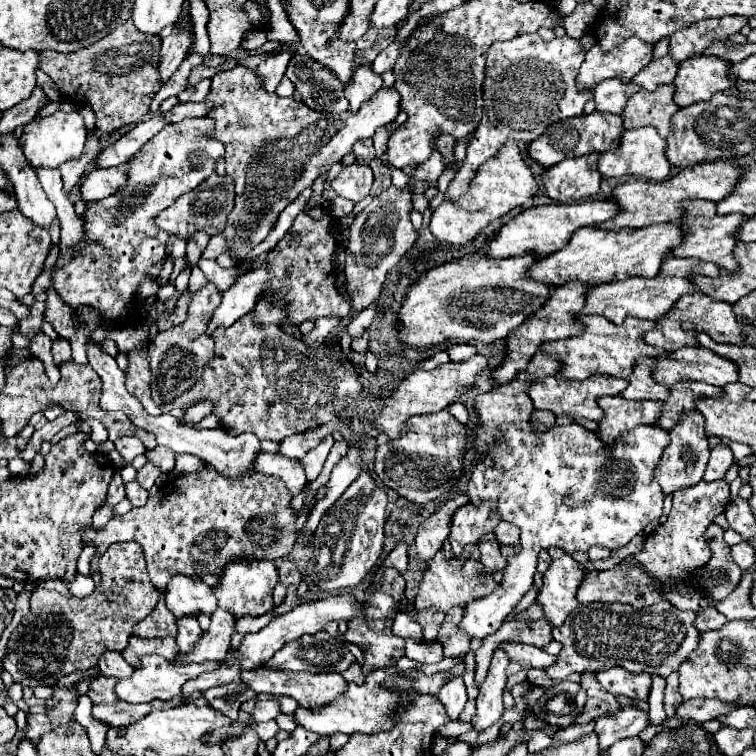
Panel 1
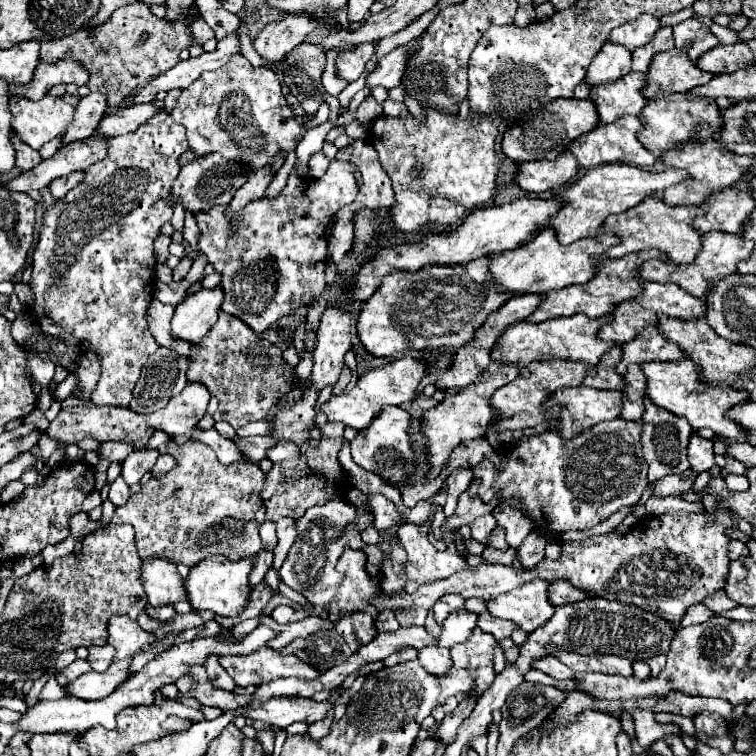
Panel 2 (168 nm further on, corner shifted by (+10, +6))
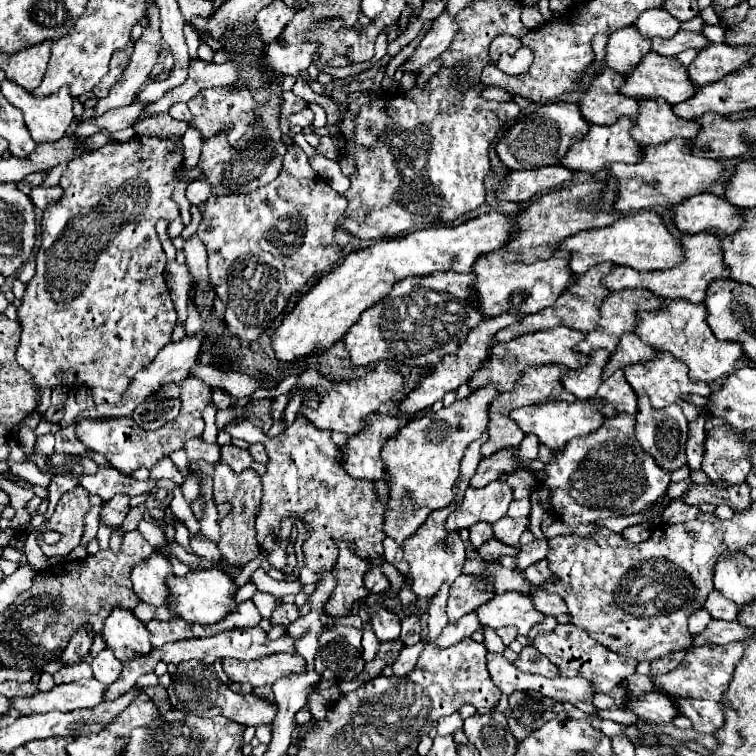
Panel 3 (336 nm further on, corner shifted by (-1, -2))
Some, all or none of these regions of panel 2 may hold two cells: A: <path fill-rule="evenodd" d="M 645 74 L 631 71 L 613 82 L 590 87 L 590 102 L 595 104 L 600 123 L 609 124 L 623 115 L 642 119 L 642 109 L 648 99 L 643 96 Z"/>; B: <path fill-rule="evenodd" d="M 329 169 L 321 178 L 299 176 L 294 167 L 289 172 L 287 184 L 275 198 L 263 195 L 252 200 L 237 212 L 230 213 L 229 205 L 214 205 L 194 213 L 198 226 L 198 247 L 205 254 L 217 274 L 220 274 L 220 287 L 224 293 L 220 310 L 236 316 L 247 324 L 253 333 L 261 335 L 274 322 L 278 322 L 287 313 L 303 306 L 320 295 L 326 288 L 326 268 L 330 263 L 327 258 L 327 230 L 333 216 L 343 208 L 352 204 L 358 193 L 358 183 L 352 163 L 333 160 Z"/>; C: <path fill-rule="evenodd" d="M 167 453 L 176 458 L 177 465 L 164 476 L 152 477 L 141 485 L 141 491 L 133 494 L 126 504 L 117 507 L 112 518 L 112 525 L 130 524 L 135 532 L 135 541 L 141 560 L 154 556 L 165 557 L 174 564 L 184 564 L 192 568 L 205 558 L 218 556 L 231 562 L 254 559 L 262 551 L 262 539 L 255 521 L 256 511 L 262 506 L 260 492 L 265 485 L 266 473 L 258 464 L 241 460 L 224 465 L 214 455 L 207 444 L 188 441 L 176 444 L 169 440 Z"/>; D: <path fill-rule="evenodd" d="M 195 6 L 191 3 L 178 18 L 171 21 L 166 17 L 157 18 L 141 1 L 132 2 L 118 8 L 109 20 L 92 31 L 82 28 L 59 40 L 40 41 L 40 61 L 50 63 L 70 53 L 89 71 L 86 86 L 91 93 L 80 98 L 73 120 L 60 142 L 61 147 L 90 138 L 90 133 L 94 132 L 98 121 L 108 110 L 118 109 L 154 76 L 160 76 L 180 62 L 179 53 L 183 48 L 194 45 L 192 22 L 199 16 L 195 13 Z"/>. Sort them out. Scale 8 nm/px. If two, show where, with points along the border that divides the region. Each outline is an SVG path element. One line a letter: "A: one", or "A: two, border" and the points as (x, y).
A: one
B: one
C: one
D: two, border (91, 92), (103, 93), (107, 97), (107, 107), (109, 109)

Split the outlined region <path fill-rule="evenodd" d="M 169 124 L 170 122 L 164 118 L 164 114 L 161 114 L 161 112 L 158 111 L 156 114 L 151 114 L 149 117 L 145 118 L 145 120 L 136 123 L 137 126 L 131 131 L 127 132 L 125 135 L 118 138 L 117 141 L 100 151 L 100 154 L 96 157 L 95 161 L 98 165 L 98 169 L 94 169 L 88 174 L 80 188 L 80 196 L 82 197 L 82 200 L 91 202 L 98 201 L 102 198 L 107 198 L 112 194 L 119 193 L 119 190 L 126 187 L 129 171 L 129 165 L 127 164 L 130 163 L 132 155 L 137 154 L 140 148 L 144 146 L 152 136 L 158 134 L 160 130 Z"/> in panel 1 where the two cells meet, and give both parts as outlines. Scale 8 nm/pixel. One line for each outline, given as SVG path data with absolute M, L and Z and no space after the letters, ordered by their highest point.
M159 111L149 115L145 120L136 123L137 126L131 131L100 151L95 161L97 168L110 168L130 163L132 155L137 154L152 136L169 124L164 114Z
M129 165L94 169L82 183L80 196L82 200L98 201L126 187Z

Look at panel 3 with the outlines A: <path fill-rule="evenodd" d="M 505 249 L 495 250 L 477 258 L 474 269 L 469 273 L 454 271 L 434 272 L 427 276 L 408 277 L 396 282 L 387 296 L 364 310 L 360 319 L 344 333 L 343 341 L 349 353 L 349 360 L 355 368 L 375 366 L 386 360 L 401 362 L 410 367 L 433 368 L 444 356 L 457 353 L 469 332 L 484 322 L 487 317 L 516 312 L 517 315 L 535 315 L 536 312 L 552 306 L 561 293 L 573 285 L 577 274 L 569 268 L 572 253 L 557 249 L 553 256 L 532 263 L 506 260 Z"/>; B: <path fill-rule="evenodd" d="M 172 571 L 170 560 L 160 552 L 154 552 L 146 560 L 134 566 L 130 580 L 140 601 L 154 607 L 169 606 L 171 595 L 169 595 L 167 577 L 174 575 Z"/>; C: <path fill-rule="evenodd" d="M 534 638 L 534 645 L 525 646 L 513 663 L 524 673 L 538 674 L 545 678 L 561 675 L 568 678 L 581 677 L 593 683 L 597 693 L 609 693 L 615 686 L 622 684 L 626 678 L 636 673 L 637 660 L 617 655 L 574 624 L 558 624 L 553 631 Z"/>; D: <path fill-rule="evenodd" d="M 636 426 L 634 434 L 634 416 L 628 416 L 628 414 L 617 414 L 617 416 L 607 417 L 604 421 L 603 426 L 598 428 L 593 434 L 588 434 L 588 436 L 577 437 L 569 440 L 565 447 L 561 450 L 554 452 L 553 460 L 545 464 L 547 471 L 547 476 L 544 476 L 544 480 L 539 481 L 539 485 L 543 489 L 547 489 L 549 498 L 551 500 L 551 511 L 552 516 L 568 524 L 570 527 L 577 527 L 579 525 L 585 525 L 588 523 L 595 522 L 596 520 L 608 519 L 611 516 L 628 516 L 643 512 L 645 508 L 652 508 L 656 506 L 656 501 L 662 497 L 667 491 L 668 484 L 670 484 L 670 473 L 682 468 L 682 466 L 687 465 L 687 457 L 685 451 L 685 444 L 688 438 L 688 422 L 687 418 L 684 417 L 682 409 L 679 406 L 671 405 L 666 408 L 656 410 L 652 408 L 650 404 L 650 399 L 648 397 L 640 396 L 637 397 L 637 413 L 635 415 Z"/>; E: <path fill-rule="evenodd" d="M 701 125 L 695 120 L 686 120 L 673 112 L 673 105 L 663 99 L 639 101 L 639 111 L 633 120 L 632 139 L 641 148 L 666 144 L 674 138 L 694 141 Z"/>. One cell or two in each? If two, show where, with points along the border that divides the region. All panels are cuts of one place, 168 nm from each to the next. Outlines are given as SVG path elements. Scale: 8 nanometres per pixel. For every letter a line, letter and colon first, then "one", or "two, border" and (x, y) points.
A: two, border (473, 271), (476, 279), (472, 286), (476, 292), (480, 310), (486, 317)
B: one
C: two, border (534, 645), (559, 670), (560, 675)
D: two, border (635, 433), (639, 445), (669, 473)
E: one

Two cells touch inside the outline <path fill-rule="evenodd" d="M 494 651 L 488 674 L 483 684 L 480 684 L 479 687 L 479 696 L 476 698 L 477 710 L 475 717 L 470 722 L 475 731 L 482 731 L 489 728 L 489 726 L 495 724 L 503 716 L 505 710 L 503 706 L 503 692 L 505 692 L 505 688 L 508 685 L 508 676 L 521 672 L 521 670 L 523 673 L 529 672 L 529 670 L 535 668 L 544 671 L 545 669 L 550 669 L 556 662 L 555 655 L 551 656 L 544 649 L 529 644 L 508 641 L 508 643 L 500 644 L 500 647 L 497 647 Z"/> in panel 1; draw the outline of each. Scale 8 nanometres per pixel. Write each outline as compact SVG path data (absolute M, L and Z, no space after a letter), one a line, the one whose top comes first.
M508 641L508 643L500 644L500 647L505 648L506 653L510 655L511 663L506 671L508 676L521 672L521 670L523 673L529 672L535 668L544 671L550 669L556 662L555 655L551 656L537 646Z
M497 647L494 651L488 674L479 687L475 717L470 722L475 731L485 730L495 724L501 719L505 710L503 692L508 685L506 671L511 659L505 648Z

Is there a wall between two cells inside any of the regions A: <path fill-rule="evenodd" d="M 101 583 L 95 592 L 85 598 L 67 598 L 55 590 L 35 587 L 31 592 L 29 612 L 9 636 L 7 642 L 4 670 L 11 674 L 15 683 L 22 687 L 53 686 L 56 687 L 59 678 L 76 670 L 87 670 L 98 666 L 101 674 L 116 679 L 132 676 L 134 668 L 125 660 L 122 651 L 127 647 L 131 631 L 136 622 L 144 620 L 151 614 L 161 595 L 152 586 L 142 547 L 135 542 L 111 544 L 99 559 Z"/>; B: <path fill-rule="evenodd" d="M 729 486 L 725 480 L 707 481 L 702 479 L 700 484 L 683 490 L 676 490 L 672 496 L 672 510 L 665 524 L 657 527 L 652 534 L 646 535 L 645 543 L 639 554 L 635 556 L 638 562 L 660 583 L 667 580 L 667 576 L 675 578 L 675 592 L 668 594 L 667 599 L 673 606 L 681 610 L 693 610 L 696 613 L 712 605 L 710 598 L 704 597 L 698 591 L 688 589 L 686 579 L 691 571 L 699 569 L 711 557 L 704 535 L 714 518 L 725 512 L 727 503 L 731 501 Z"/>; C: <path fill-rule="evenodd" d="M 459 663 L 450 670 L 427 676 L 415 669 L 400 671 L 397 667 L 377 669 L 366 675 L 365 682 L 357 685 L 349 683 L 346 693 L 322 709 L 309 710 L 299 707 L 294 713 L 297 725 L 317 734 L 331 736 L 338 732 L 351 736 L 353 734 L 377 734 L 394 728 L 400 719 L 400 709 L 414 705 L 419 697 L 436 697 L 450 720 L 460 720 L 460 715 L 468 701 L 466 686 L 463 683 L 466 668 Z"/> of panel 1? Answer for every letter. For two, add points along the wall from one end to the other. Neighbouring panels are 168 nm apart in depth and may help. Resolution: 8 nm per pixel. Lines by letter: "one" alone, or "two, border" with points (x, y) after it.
A: two, border (121, 652), (108, 650), (98, 659), (97, 665)
B: one
C: two, border (461, 678), (454, 677), (450, 679), (437, 692), (436, 697)

